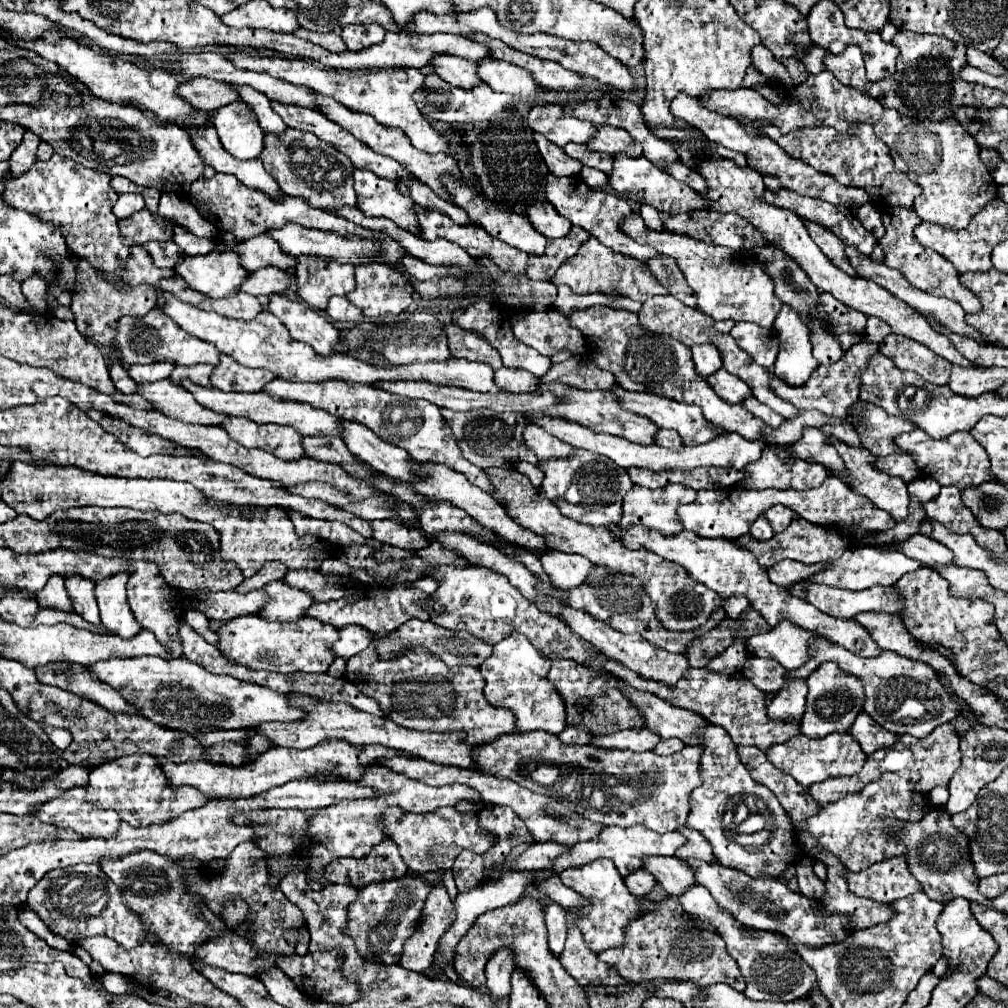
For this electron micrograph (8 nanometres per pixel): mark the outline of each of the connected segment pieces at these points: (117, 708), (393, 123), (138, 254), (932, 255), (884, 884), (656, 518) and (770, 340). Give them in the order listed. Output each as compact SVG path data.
M43 665L35 669L37 679L47 683L47 685L55 685L59 689L71 691L79 697L85 697L89 701L93 701L95 705L107 709L109 713L121 713L121 715L141 715L139 709L135 709L135 705L129 705L129 701L115 689L111 689L109 685L105 685L103 681L99 681L95 675L87 673L87 669L79 669L79 665L73 667L73 675L55 675L51 665Z
M233 53L233 55L229 55L229 59L235 63L235 65L239 65L239 69L249 69L249 71L265 71L265 73L271 73L271 77L279 77L279 79L283 79L283 81L289 81L289 83L293 83L293 85L303 85L303 87L309 87L311 91L315 91L315 93L321 93L321 95L327 95L327 97L333 97L335 101L339 101L341 105L345 105L347 109L351 109L351 111L357 111L357 113L367 113L367 115L371 115L371 117L375 117L375 121L377 123L381 123L381 125L385 125L385 127L399 127L409 139L411 139L411 143L413 143L413 147L417 147L417 149L421 149L421 151L425 151L425 153L449 153L449 155L453 155L451 151L449 151L449 141L445 139L445 137L441 137L441 135L437 135L435 131L433 131L433 127L429 125L429 121L425 121L423 119L423 115L419 113L419 109L417 109L417 105L415 105L415 101L413 101L413 93L421 87L421 83L425 81L425 73L421 73L421 69L387 69L387 71L379 71L379 73L369 73L369 71L355 71L355 73L339 73L337 69L319 69L319 67L315 67L315 65L307 65L303 59L287 59L287 57L253 57L253 55L249 55L249 53Z
M133 245L129 251L131 251L131 255L129 255L127 265L123 269L123 279L131 287L133 285L141 285L141 283L159 287L159 281L161 279L167 279L167 277L173 277L175 275L173 269L155 267L143 245Z
M885 207L883 209L883 225L885 225L887 233L885 233L885 237L879 239L879 247L885 251L885 265L901 271L905 275L905 279L911 281L911 285L915 285L927 293L957 301L965 309L965 313L979 311L979 307L983 307L979 297L975 297L975 293L971 293L967 287L961 285L959 273L955 271L955 267L945 257L935 253L933 249L925 249L917 243L913 231L919 223L921 223L921 219L917 217L917 213L913 209L907 209L907 207Z
M903 855L883 859L859 873L847 871L847 883L853 895L867 897L877 903L891 903L895 899L921 891L919 883L907 869L907 861Z
M633 485L623 499L623 517L619 529L645 525L663 535L679 533L683 527L677 519L677 507L695 501L697 493L683 485L667 485L661 489L645 489Z
M735 323L731 329L731 337L737 345L747 351L755 363L761 367L773 367L777 351L779 351L779 337L775 329L767 329L755 323Z

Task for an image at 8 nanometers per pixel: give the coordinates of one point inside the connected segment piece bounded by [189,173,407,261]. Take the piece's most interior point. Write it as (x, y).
(228, 204)

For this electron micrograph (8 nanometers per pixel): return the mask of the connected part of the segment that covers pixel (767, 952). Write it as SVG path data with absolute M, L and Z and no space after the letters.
M691 885L677 899L679 899L683 911L693 913L697 917L703 917L703 919L711 921L717 927L719 935L727 943L727 951L731 953L731 957L735 957L735 961L737 961L737 965L739 965L739 969L741 969L741 973L745 977L747 989L743 993L749 999L755 999L755 1001L797 1001L811 987L817 985L813 969L803 959L799 959L797 953L793 953L791 949L787 949L787 945L777 935L763 933L761 939L747 937L743 933L743 927L731 915L727 915L723 909L717 907L717 903L713 901L711 893L705 887Z

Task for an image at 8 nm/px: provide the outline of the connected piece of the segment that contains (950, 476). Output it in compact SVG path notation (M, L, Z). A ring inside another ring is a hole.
M913 429L909 433L901 433L899 437L895 437L895 445L899 445L901 451L913 455L919 469L943 487L953 485L963 491L969 485L979 485L983 481L995 479L995 475L989 471L989 457L985 449L971 437L971 433L955 433L945 439L931 439L923 431Z

